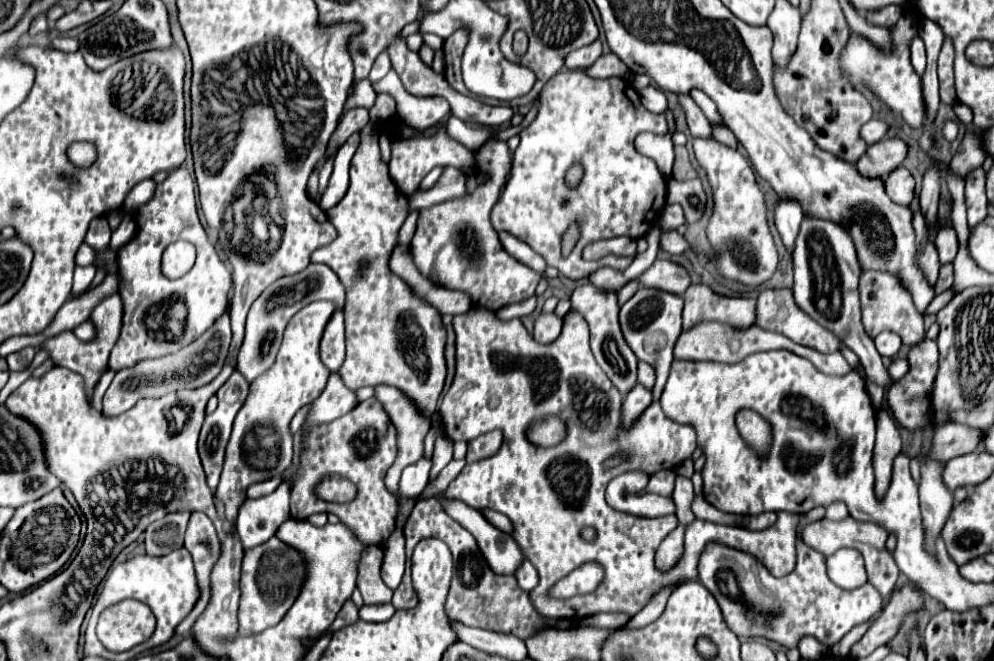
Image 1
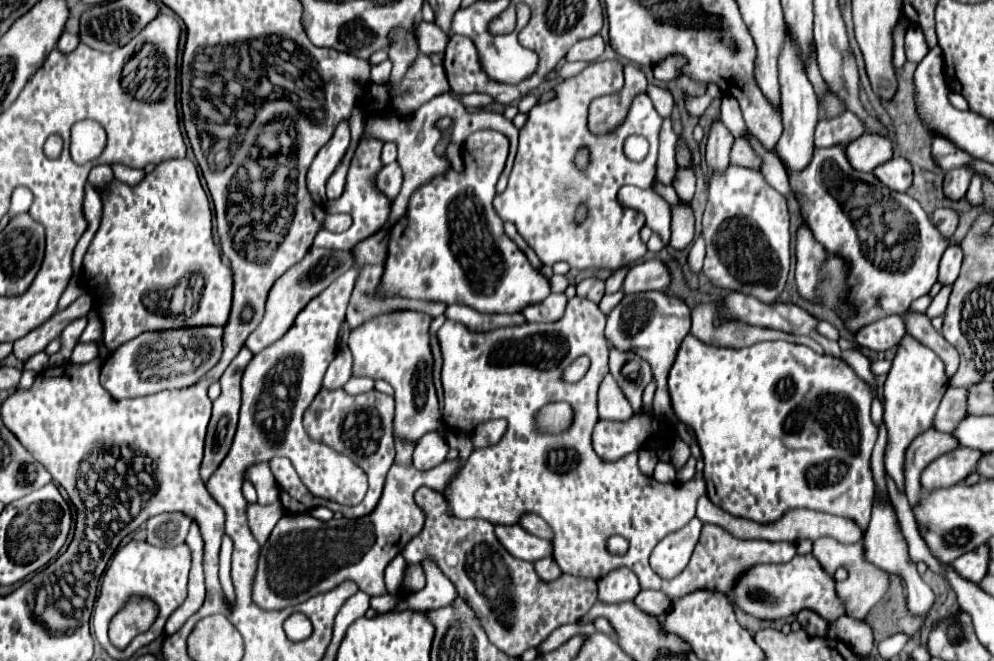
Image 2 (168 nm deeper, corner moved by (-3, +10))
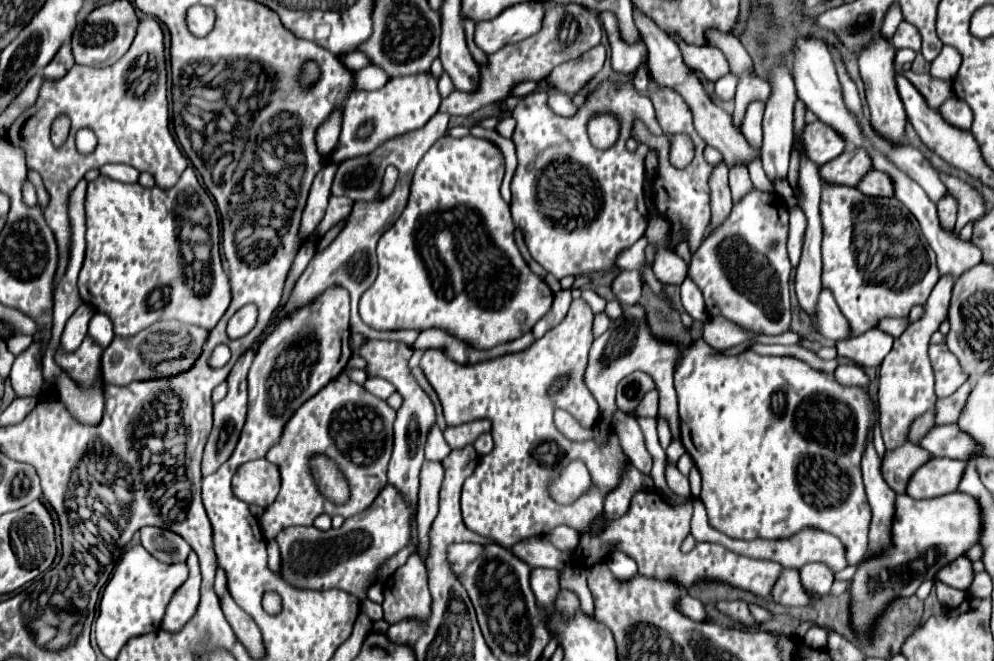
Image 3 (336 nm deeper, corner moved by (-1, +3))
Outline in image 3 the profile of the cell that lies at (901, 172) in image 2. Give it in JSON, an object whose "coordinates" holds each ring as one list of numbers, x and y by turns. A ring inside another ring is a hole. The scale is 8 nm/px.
{"coordinates":[[870,170,858,184,860,192,864,192,866,196,882,196,882,198,890,198,894,196,892,190,892,178,886,172,880,170]]}

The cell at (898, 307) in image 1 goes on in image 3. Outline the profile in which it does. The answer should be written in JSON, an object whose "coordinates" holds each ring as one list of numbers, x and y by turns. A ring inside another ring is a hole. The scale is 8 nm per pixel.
{"coordinates":[[930,344,930,362,936,376,936,396,944,398,956,392,968,376,962,372,958,358,948,350,946,344]]}

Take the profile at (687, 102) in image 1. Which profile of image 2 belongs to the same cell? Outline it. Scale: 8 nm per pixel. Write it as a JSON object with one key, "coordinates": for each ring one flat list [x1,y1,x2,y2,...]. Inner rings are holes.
{"coordinates":[[714,123,708,137,706,137,706,163,708,163,708,177,712,173,724,173,730,165,730,149,732,149,734,137,732,133,722,125]]}

